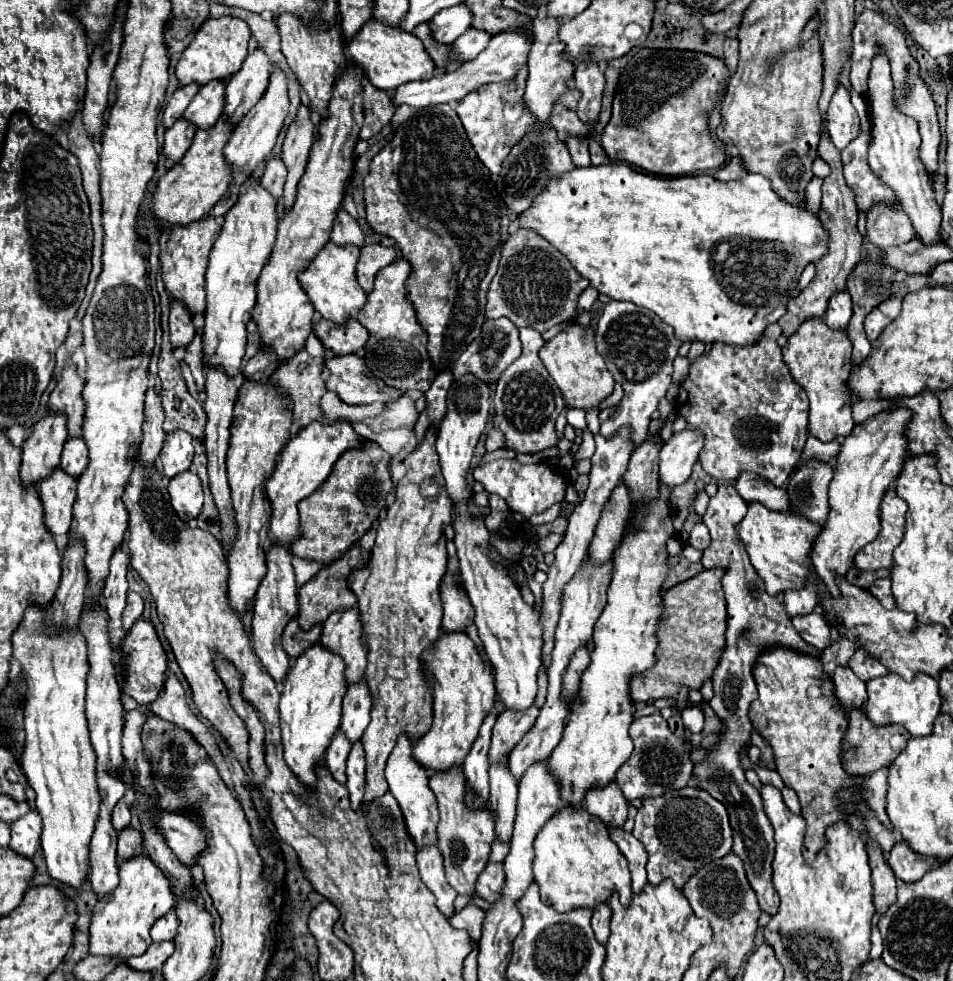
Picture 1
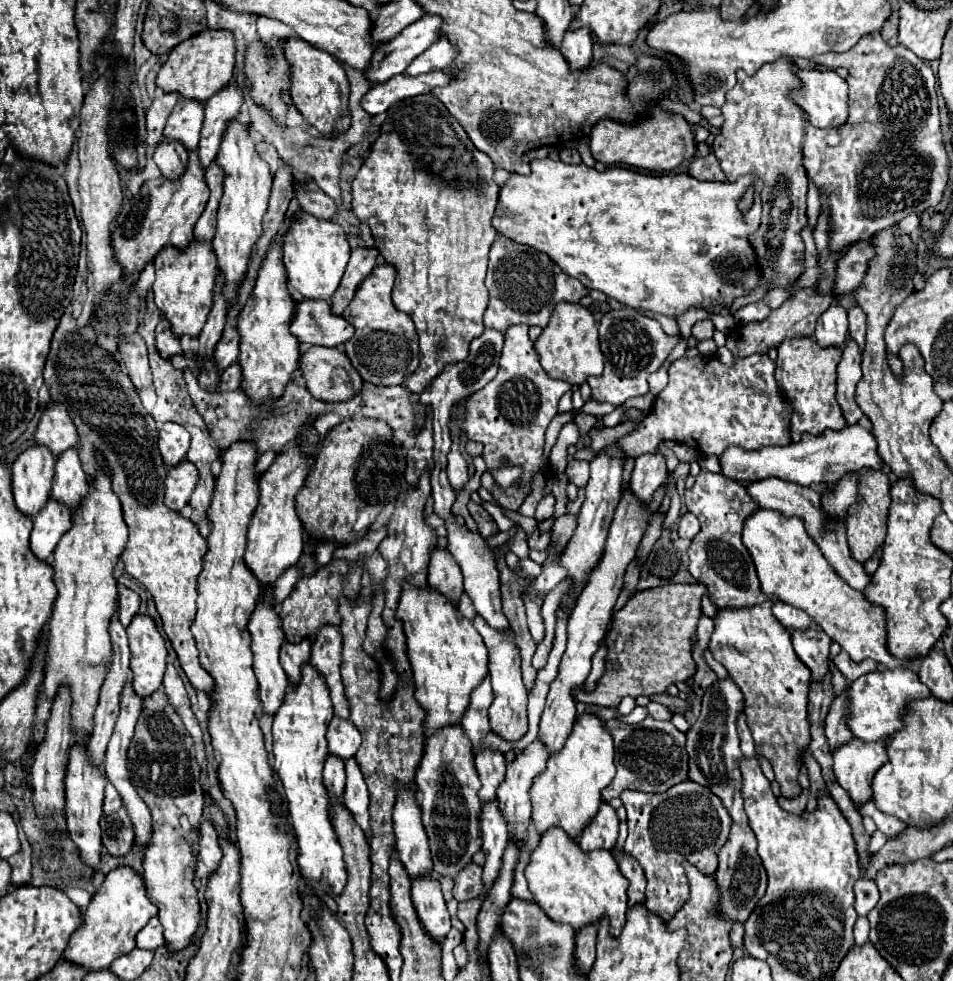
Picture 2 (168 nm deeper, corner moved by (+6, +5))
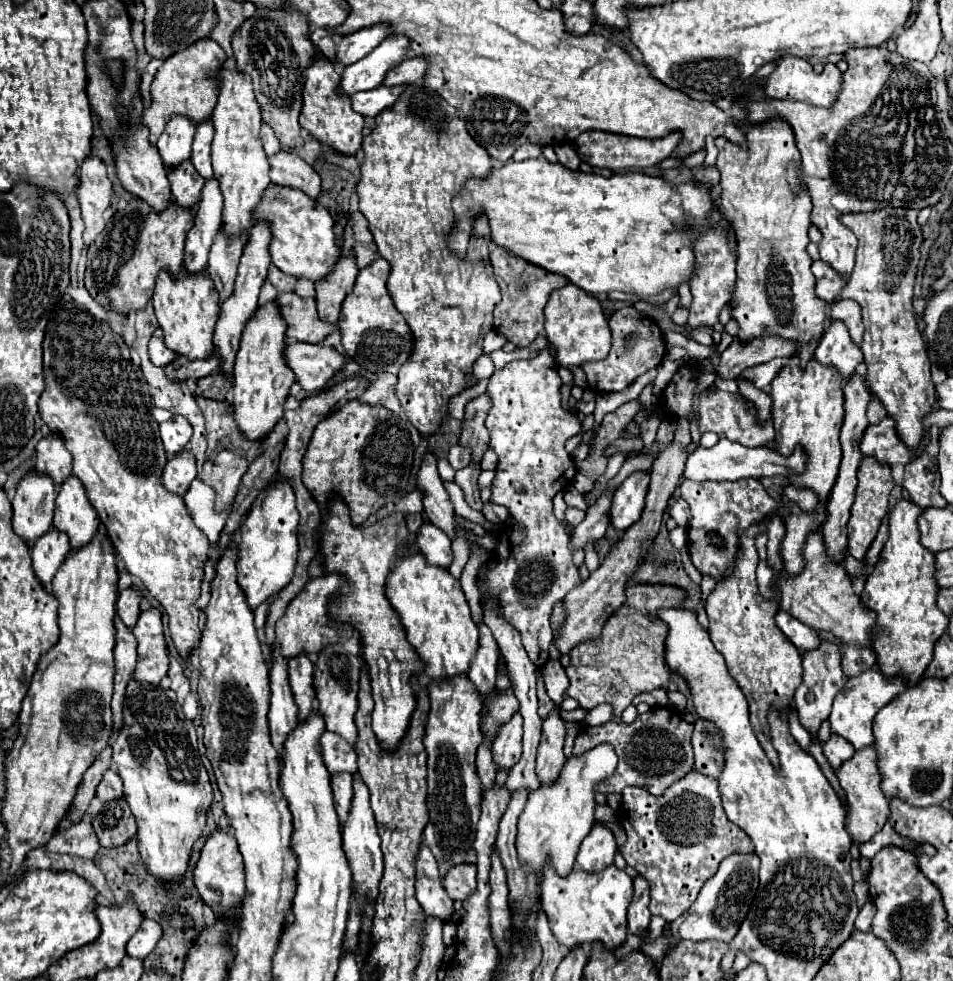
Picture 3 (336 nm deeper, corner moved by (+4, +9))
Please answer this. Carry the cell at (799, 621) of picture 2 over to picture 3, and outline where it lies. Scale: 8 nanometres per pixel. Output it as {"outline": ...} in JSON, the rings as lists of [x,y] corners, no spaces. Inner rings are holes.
{"outline":[[[778,610],[778,614],[776,614],[776,626],[790,638],[790,642],[794,642],[794,646],[800,652],[814,650],[820,646],[818,634],[814,628],[806,626],[804,622],[798,622],[798,618],[794,618],[782,610]]]}

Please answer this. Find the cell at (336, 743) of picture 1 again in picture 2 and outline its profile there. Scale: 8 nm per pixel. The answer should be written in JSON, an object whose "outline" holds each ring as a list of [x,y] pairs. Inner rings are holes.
{"outline":[[[328,756],[326,766],[324,766],[324,786],[334,798],[340,798],[346,786],[346,774],[344,774],[344,762],[338,758]]]}

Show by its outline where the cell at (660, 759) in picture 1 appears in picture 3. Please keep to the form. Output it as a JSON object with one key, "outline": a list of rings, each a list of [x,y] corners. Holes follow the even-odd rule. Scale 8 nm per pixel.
{"outline":[[[652,708],[646,714],[638,714],[632,724],[606,722],[600,726],[584,726],[574,742],[574,754],[582,754],[602,742],[610,742],[618,754],[618,768],[612,776],[596,786],[596,792],[614,794],[626,786],[640,786],[650,794],[660,796],[670,784],[680,780],[694,766],[690,744],[692,728],[694,724],[686,722],[678,712],[670,708]]]}

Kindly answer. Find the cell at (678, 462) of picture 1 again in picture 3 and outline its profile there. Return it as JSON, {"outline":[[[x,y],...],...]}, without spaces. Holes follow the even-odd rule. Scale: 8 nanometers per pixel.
{"outline":[[[636,470],[630,474],[612,498],[612,526],[618,530],[630,528],[644,510],[646,490],[650,486],[650,472]]]}

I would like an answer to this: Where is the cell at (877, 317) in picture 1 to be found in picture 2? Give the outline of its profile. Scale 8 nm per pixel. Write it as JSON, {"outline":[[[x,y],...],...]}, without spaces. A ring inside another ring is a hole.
{"outline":[[[854,306],[848,310],[848,322],[850,322],[850,338],[858,342],[858,346],[864,346],[864,336],[866,336],[866,314]]]}

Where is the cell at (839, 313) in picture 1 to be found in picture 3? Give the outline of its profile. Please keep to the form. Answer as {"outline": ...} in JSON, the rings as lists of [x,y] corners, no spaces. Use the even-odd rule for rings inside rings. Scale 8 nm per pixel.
{"outline":[[[830,320],[818,342],[814,358],[818,358],[818,362],[822,364],[834,366],[844,378],[848,378],[850,374],[854,374],[856,364],[862,360],[862,350],[854,346],[854,342],[850,342],[850,334],[844,322]]]}

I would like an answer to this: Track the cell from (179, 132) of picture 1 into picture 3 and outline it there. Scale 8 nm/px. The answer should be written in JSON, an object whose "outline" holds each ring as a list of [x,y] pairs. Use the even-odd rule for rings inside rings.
{"outline":[[[190,160],[182,162],[182,166],[174,166],[174,170],[168,170],[168,180],[172,184],[172,196],[180,206],[194,208],[200,202],[204,178],[198,174],[198,170],[194,170]]]}

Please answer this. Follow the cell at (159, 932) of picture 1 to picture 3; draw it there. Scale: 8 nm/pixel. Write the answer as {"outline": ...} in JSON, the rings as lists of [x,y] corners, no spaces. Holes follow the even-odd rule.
{"outline":[[[144,920],[142,926],[138,928],[138,932],[130,938],[128,946],[126,946],[126,952],[134,958],[146,958],[154,946],[158,944],[158,938],[162,938],[162,926],[158,926],[158,922],[154,920]]]}

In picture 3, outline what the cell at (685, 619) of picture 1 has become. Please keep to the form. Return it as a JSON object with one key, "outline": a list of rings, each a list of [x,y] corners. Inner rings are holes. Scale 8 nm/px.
{"outline":[[[638,584],[626,588],[626,602],[606,620],[602,634],[580,642],[570,650],[570,666],[566,668],[570,686],[566,694],[578,700],[580,708],[586,710],[604,702],[612,704],[614,716],[620,718],[640,692],[666,688],[672,676],[664,658],[668,626],[656,616],[656,612],[662,608],[680,608],[686,598],[686,590],[678,586]]]}

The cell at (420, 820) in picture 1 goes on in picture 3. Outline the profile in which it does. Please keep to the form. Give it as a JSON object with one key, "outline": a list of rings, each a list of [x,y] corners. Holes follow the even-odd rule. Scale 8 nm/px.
{"outline":[[[420,844],[416,858],[416,900],[428,916],[446,920],[454,912],[454,902],[442,886],[438,864],[426,844]]]}

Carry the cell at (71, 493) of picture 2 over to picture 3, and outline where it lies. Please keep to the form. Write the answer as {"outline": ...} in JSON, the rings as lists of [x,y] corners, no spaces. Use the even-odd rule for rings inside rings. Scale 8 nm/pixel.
{"outline":[[[72,474],[58,488],[54,526],[70,536],[72,548],[80,548],[94,538],[98,524],[100,520],[86,496],[86,488],[80,478]]]}

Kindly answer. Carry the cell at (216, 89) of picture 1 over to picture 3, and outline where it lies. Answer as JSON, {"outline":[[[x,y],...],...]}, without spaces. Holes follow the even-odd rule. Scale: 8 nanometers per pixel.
{"outline":[[[182,114],[172,116],[168,120],[162,136],[156,142],[160,156],[168,168],[178,166],[182,160],[190,158],[194,130],[196,130],[196,124]]]}

